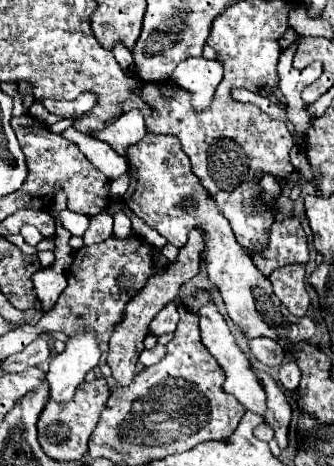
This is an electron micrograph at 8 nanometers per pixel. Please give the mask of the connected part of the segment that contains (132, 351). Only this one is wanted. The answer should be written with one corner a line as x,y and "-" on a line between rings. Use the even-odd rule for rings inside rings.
192,231
188,235
186,247
182,247
178,253
178,259
174,263
170,263
164,273
156,273
154,279
150,279
150,283
146,283
146,287
142,289
142,295
136,295
126,305
124,319
114,327
114,333
110,337
110,351
108,351
108,359
106,359
106,363
112,369
112,379
116,381
116,387
128,387
134,381
134,367
136,367
140,351
144,349
144,337
148,333
150,321
166,303
174,301
180,293
180,287
198,273
198,263
202,261
200,251
202,251
202,231

